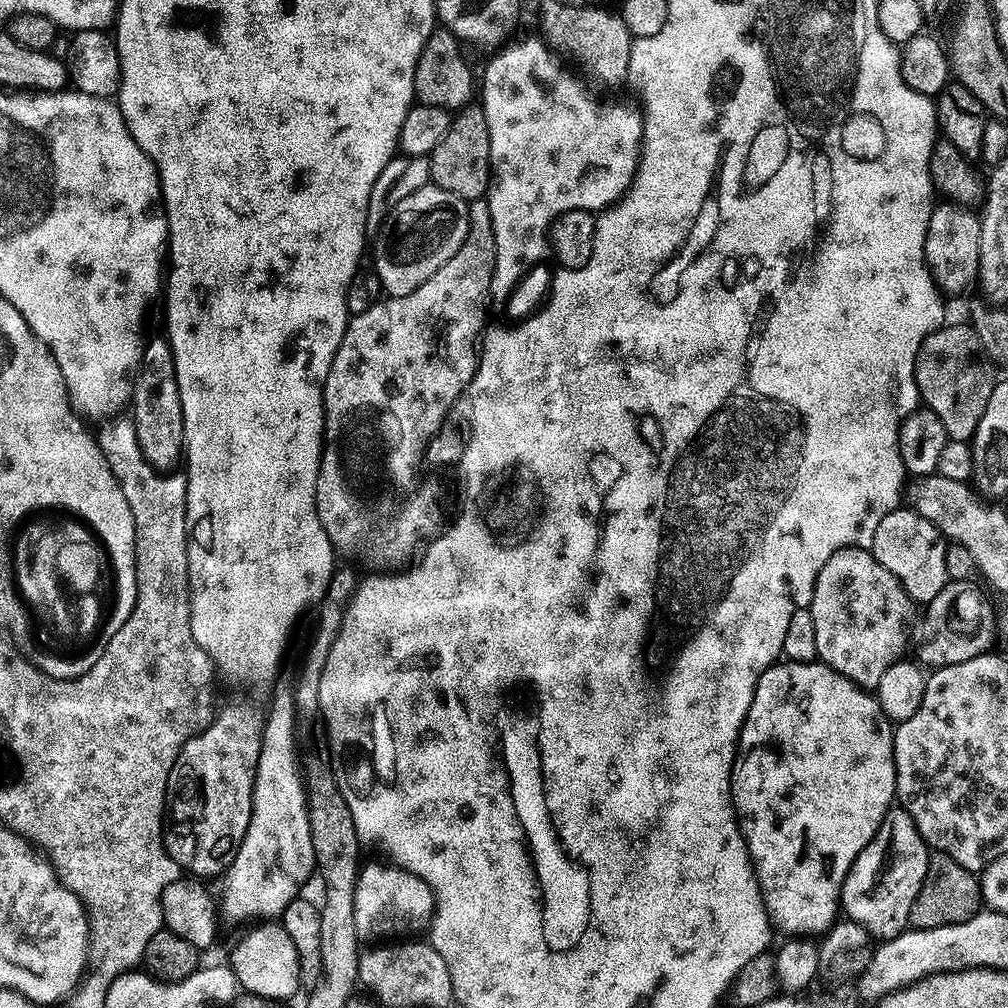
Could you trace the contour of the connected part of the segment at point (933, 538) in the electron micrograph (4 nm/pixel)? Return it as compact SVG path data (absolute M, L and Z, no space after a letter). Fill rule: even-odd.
M907 506L896 508L882 518L878 530L874 530L870 551L878 563L886 566L894 578L898 578L908 597L917 605L927 606L949 581L946 574L945 537L929 520L922 518L922 514L913 512Z

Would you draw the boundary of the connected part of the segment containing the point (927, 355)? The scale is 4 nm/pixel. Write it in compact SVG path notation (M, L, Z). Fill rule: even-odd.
M945 323L922 342L916 359L916 385L923 407L938 414L949 440L968 442L976 433L982 414L986 414L986 402L990 402L998 373L976 329L964 324Z

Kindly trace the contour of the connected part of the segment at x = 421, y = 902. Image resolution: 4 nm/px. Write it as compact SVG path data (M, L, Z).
M391 862L368 864L356 873L354 886L354 930L361 942L384 942L389 938L408 938L427 929L432 923L432 913L436 910L436 899L418 878L405 868L397 868Z

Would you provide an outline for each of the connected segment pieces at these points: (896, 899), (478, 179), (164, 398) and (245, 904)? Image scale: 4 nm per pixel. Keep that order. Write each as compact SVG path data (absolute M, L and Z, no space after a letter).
M899 806L889 808L874 838L854 858L846 874L840 891L843 915L880 942L902 934L909 927L910 910L922 888L929 855L929 846L918 834L907 810Z
M465 106L453 115L450 130L446 130L446 138L438 142L438 146L430 154L428 171L431 183L442 190L450 190L458 198L466 202L483 200L490 187L490 130L486 126L486 114L483 107Z
M152 339L144 349L142 369L139 371L130 401L130 420L136 425L136 437L142 454L161 474L173 471L176 463L181 463L186 452L184 439L184 415L182 398L178 394L178 378L174 366L174 354L167 339Z
M284 694L284 697L280 700L280 709L277 710L276 713L273 714L272 717L267 717L267 720L263 723L262 726L262 735L260 738L260 757L258 758L258 770L256 771L256 777L254 778L254 794L252 795L252 813L250 814L250 826L246 830L246 838L242 838L242 846L238 850L238 854L234 858L234 862L228 868L228 871L223 873L222 881L224 880L224 889L221 890L220 896L218 892L218 912L221 917L224 916L260 916L261 921L268 922L273 918L283 917L284 911L286 910L286 906L290 906L290 902L294 899L297 899L301 895L300 892L300 884L304 884L308 880L308 875L313 875L314 869L316 867L316 859L314 858L314 846L312 845L312 839L310 838L310 822L308 821L308 811L306 810L306 806L304 805L304 783L300 779L300 768L298 765L298 749L296 746L296 719L294 718L294 706L292 705L291 695Z

